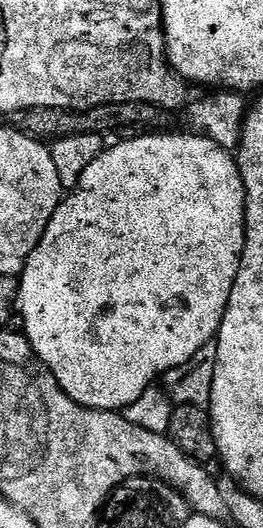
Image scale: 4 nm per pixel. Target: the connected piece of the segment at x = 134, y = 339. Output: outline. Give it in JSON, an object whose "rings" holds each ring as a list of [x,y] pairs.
{"rings":[[[136,134],[133,135],[136,136],[133,140],[124,140],[121,144],[114,145],[113,148],[112,145],[105,147],[103,154],[98,158],[94,158],[94,162],[90,162],[90,166],[86,166],[86,174],[82,174],[78,186],[71,189],[61,199],[58,210],[54,210],[54,218],[50,218],[50,226],[46,226],[46,234],[42,234],[34,254],[30,254],[23,272],[18,277],[20,281],[18,320],[19,323],[24,323],[24,328],[22,327],[23,335],[28,337],[30,346],[35,350],[36,356],[48,367],[50,374],[54,374],[58,386],[62,386],[65,394],[70,398],[74,398],[74,402],[78,402],[87,408],[96,408],[99,412],[120,412],[126,406],[130,406],[130,402],[138,402],[138,398],[142,398],[144,391],[153,387],[167,372],[174,370],[174,366],[182,366],[182,362],[190,362],[190,358],[194,358],[194,354],[198,354],[198,350],[202,350],[202,346],[213,343],[216,337],[220,335],[222,318],[226,314],[226,306],[230,302],[230,290],[234,290],[234,278],[238,278],[240,259],[244,253],[244,203],[246,202],[246,194],[244,193],[242,174],[236,164],[235,155],[227,152],[224,148],[220,148],[213,140],[209,140],[203,134],[191,134],[192,136],[168,135],[172,134]]]}

